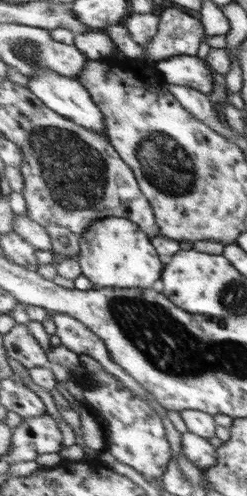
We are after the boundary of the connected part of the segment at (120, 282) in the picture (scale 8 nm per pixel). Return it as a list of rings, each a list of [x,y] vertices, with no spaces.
[[[106,217],[96,222],[89,231],[82,235],[82,253],[78,255],[83,273],[95,287],[112,289],[148,289],[160,281],[165,273],[164,257],[154,245],[153,237],[141,229],[138,223],[126,217]]]

